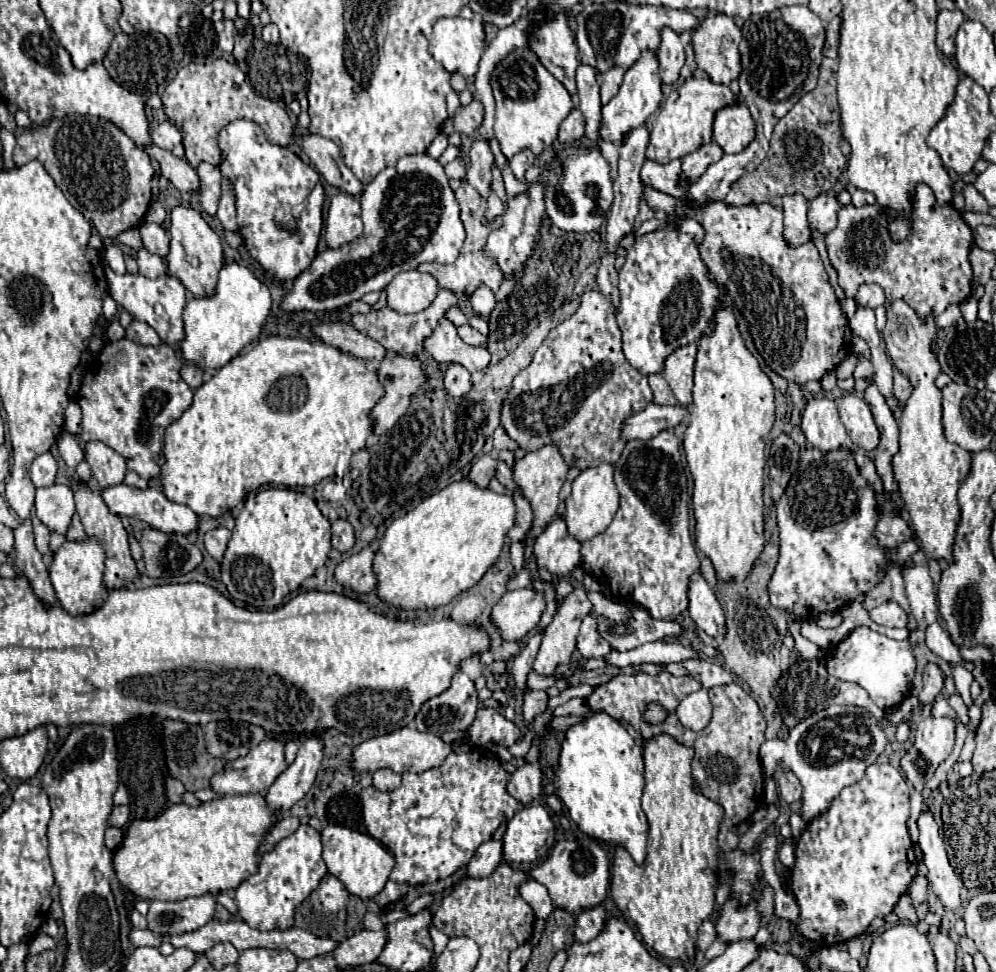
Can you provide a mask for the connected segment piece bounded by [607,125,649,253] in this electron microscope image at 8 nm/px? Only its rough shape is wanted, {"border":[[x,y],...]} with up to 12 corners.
{"border":[[647,125],[619,145],[615,201],[607,217],[607,251],[633,231],[643,183]]}

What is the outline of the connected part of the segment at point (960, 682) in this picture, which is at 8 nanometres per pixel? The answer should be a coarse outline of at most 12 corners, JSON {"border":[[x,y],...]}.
{"border":[[963,665],[953,667],[957,693],[967,707],[973,705],[969,685],[973,675]]}

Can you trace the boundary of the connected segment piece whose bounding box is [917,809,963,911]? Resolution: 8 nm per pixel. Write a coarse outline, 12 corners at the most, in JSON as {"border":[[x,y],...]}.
{"border":[[929,809],[921,811],[919,847],[931,889],[943,907],[961,903],[963,883],[949,865]]}

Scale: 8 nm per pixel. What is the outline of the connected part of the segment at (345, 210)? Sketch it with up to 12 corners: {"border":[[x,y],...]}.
{"border":[[337,193],[325,221],[327,245],[363,235],[359,201]]}

